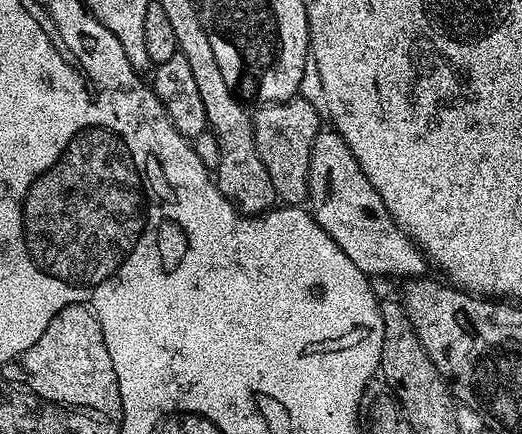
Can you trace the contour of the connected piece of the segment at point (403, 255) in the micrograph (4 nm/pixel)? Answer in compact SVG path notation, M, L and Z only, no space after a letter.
M321 130L310 150L308 175L310 211L318 226L342 246L342 254L358 266L369 278L404 276L420 278L425 275L426 257L418 245L405 234L395 218L386 210L386 202L370 186L370 178L362 174L362 166L350 154L350 146L334 130Z

